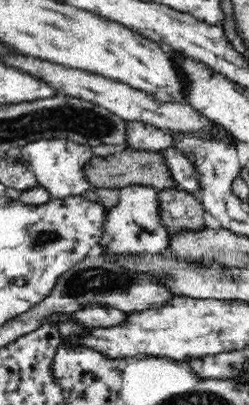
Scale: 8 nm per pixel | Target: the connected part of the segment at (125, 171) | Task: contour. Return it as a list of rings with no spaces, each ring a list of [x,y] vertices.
[[[129,147],[118,150],[117,153],[107,157],[92,155],[88,165],[85,165],[84,175],[93,188],[122,189],[127,185],[145,185],[156,189],[158,192],[165,189],[177,189],[177,182],[169,172],[169,165],[161,152],[133,150]]]

